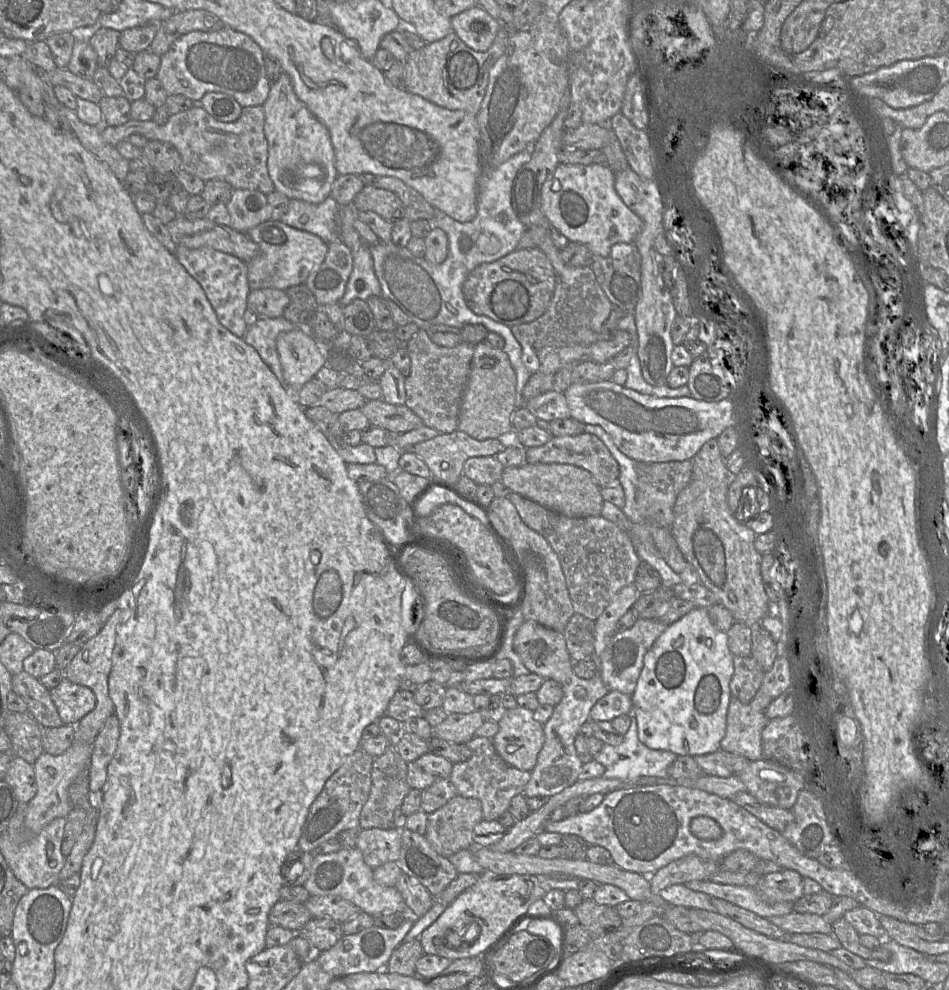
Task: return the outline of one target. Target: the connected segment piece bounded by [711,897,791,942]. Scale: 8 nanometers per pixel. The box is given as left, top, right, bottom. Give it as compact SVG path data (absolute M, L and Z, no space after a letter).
M711 897L711 903L717 913L730 917L744 927L769 938L788 942L788 936L791 934L778 928L768 919L720 898Z

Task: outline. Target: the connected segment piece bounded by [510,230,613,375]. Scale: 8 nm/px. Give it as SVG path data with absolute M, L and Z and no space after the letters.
M551 230L537 244L550 260L555 272L555 290L547 311L538 319L510 327L522 347L522 362L532 374L555 374L567 364L586 361L586 349L601 339L602 326L613 304L599 285L590 266L570 267L560 257Z

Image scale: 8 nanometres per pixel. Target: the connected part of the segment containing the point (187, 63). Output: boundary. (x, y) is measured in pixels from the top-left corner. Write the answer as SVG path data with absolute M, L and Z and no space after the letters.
M225 25L216 31L193 31L178 38L161 57L156 77L168 95L180 94L196 101L208 92L222 92L233 96L242 107L262 106L271 88L265 57L251 37Z

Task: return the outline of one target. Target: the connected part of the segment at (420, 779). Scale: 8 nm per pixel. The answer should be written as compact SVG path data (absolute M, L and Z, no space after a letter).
M425 753L407 763L407 782L411 788L424 790L438 779L449 779L453 763L448 759Z

